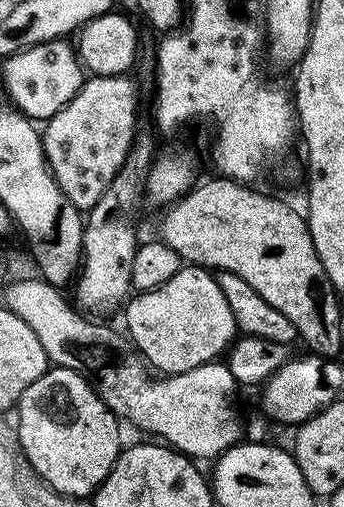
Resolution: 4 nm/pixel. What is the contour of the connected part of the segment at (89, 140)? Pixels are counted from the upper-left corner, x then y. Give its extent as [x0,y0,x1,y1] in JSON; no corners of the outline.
[41,76,137,211]

